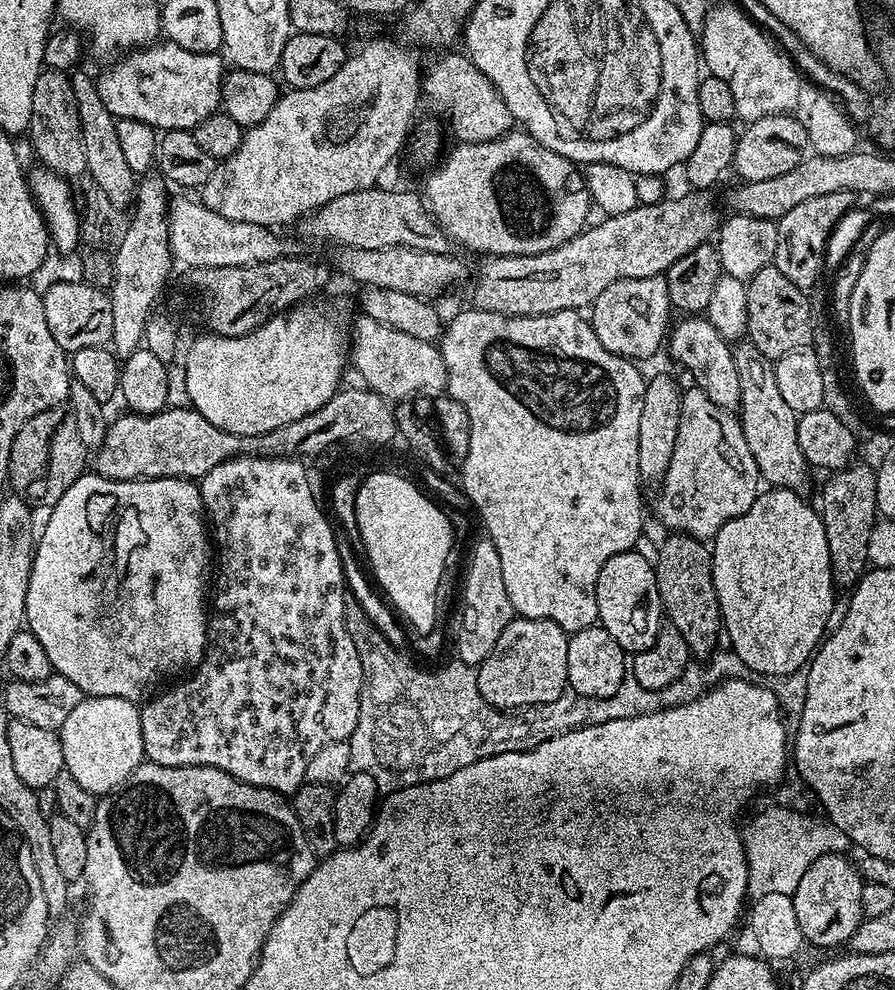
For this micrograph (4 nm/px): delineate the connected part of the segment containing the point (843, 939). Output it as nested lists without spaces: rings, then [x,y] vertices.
[[[831,852],[806,866],[806,874],[798,882],[798,890],[791,894],[794,910],[798,914],[798,926],[802,926],[802,934],[809,945],[817,944],[820,948],[836,948],[847,945],[848,939],[858,930],[860,923],[865,920],[862,910],[862,890],[866,881],[860,876],[859,867],[848,861],[847,855]]]

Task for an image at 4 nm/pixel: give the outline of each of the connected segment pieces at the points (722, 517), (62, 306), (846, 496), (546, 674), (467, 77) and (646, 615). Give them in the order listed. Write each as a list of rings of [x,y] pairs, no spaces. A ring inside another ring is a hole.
[[[701,388],[689,389],[682,395],[678,442],[674,442],[670,468],[658,489],[656,516],[673,533],[708,542],[726,522],[754,506],[762,481],[739,419],[729,409],[714,406]]]
[[[79,279],[60,280],[43,289],[46,326],[54,334],[54,342],[65,354],[86,350],[86,346],[105,346],[112,339],[114,312],[111,295],[103,288],[96,288]]]
[[[853,462],[827,477],[820,492],[818,511],[826,530],[826,546],[830,546],[830,570],[837,589],[848,590],[860,581],[869,567],[868,551],[872,527],[878,523],[876,510],[876,468]]]
[[[513,618],[502,630],[494,650],[476,668],[482,698],[497,710],[523,710],[534,704],[554,702],[568,688],[566,650],[569,633],[549,620]]]
[[[444,50],[441,56],[436,56],[432,61],[427,61],[426,67],[422,72],[422,96],[428,104],[448,123],[448,128],[457,137],[455,138],[461,144],[477,144],[478,142],[494,142],[498,138],[502,138],[507,132],[513,131],[514,121],[507,108],[506,102],[502,102],[502,94],[498,94],[498,90],[494,86],[494,82],[490,82],[490,78],[486,78],[474,66],[474,62],[468,59],[463,51],[448,52],[452,50]]]
[[[640,550],[614,554],[614,558],[610,558],[610,562],[606,562],[606,566],[602,566],[602,570],[598,574],[596,597],[598,598],[599,627],[606,629],[610,638],[614,638],[614,642],[618,642],[618,646],[622,646],[625,653],[635,654],[654,646],[654,638],[658,638],[658,630],[662,623],[662,609],[656,581],[656,569],[649,557],[647,560]]]

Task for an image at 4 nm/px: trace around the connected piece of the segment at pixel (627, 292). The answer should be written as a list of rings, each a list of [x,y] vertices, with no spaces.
[[[651,276],[650,278],[622,278],[606,286],[606,290],[602,290],[602,294],[598,294],[598,298],[590,306],[591,312],[590,323],[594,334],[598,334],[598,342],[602,342],[602,346],[606,346],[610,354],[633,362],[641,362],[640,360],[650,359],[659,348],[661,351],[665,347],[666,337],[670,331],[668,315],[673,315],[674,309],[670,302],[667,279],[664,276]]]

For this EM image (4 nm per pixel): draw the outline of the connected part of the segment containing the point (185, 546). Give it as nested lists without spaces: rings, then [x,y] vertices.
[[[83,474],[47,514],[48,521],[41,532],[39,529],[32,553],[32,573],[26,590],[24,618],[27,631],[32,632],[38,642],[42,642],[42,650],[46,650],[46,658],[50,658],[53,673],[70,678],[70,682],[74,682],[74,686],[78,686],[85,697],[117,696],[140,702],[153,691],[151,688],[155,684],[163,685],[167,676],[179,677],[199,668],[208,645],[209,613],[206,611],[206,596],[204,600],[204,571],[208,568],[208,548],[210,552],[210,532],[206,527],[206,513],[199,487],[193,481],[182,478],[111,480],[105,476]]]

